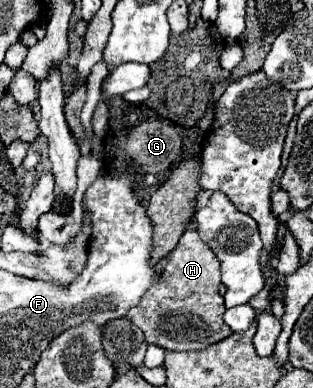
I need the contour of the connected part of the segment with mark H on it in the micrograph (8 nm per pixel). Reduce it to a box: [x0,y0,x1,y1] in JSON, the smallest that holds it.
[126,230,230,350]

